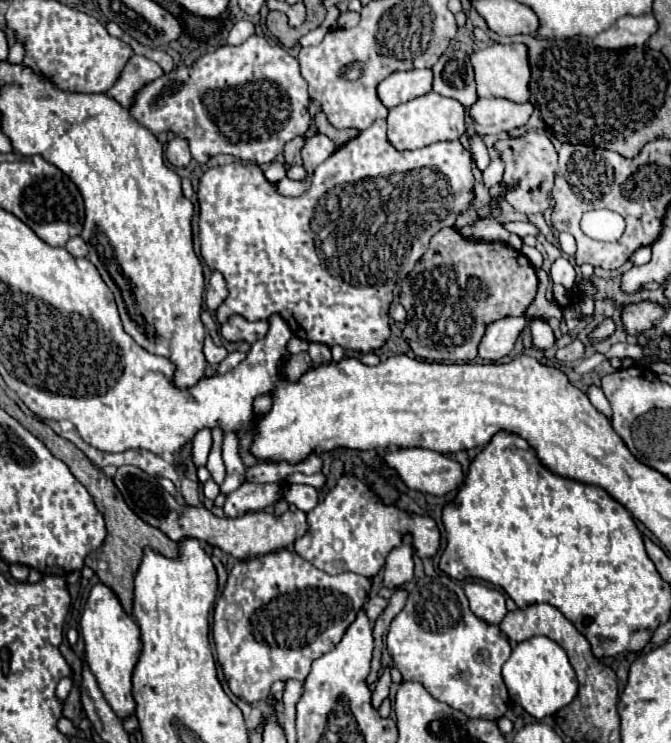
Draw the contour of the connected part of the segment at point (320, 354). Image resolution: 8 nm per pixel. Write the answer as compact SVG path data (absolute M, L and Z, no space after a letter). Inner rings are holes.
M313 342L313 344L309 344L309 356L315 366L325 366L331 360L331 350L325 344Z

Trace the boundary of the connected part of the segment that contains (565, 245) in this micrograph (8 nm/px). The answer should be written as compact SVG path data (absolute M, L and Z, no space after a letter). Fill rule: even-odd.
M561 232L561 234L559 234L559 248L561 248L561 252L563 252L567 258L571 258L571 256L575 254L575 250L577 250L575 238L573 238L569 232Z

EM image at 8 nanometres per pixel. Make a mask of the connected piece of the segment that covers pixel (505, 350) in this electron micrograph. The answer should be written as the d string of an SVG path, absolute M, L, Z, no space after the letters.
M503 318L489 324L479 344L479 356L489 362L507 356L513 350L513 344L521 334L523 326L525 326L525 318Z

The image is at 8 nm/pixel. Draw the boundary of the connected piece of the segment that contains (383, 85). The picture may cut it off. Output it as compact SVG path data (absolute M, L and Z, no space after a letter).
M409 70L393 72L377 86L377 96L385 108L395 108L407 100L431 92L433 72L431 70Z

